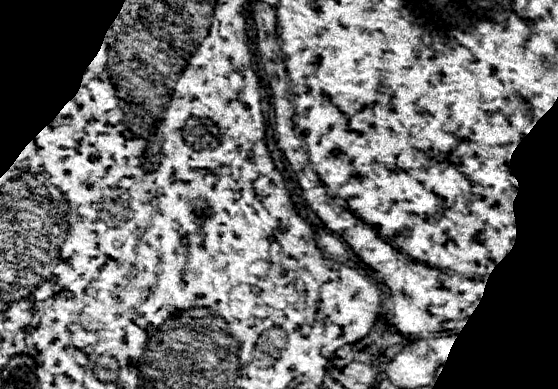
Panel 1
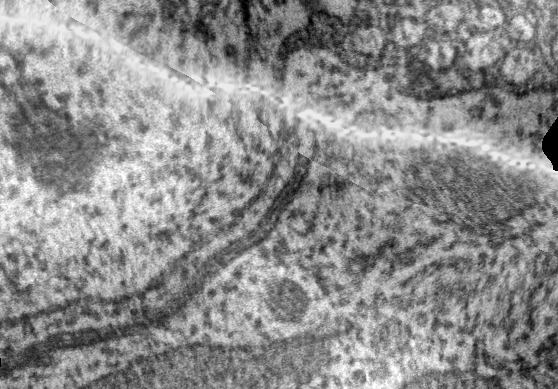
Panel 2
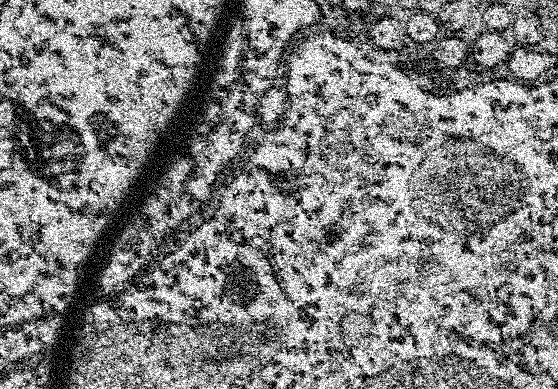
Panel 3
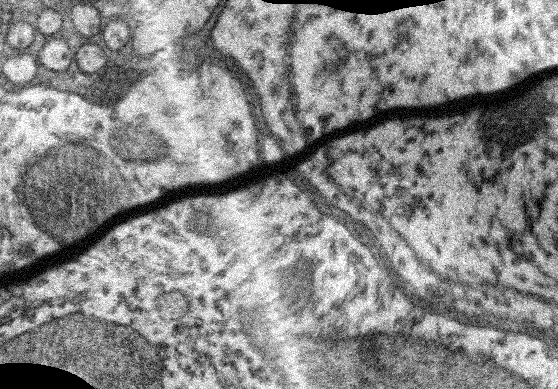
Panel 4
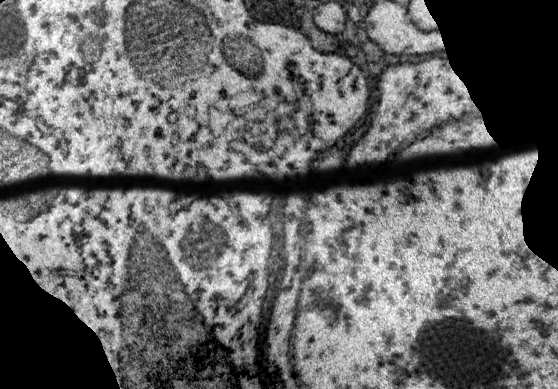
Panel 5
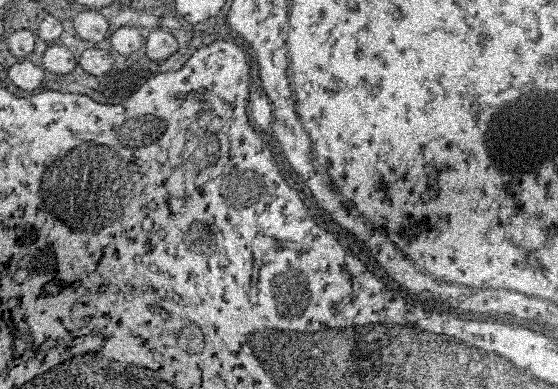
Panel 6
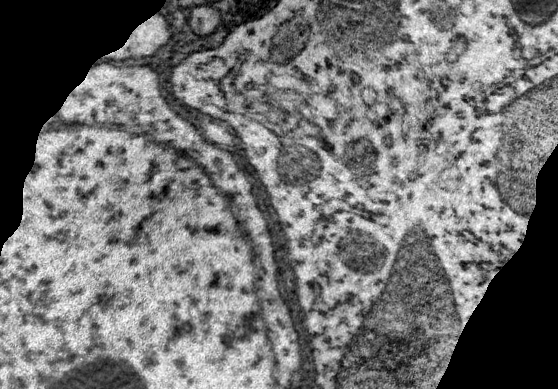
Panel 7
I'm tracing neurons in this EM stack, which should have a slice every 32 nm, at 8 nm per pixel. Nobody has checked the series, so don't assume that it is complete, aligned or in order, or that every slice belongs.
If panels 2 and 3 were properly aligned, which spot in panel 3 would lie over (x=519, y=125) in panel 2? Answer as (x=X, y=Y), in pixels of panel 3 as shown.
(x=535, y=112)

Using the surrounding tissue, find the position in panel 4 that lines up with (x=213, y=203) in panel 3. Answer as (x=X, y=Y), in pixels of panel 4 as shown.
(x=317, y=203)

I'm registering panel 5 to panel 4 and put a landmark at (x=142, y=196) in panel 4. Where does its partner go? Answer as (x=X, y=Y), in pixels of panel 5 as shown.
(x=205, y=78)

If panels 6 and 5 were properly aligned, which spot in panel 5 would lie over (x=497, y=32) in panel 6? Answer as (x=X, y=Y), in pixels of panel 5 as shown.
(x=531, y=275)

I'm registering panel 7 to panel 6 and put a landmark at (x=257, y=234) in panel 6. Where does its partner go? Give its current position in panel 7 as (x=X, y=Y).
(x=328, y=199)

